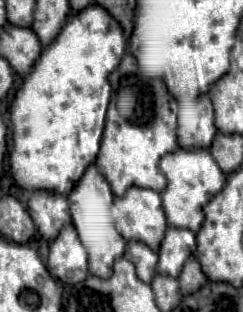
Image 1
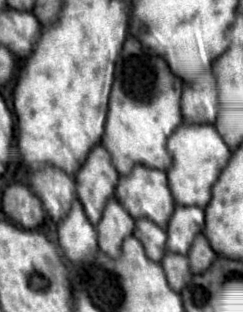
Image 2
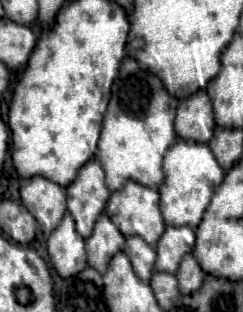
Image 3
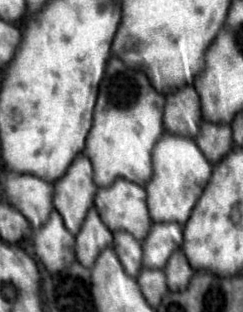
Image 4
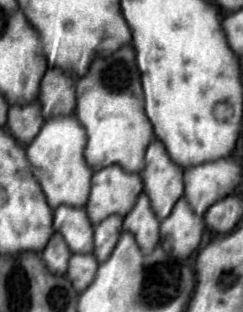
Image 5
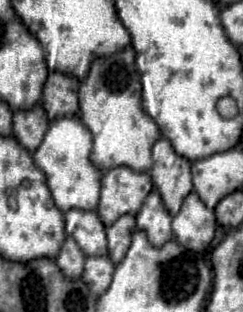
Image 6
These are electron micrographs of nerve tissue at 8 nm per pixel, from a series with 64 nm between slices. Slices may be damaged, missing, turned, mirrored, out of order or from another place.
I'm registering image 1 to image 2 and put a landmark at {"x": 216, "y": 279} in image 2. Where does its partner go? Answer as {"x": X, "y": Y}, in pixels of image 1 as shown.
{"x": 205, "y": 301}

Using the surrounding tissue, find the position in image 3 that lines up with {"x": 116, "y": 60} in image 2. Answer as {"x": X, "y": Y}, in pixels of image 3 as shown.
{"x": 113, "y": 78}

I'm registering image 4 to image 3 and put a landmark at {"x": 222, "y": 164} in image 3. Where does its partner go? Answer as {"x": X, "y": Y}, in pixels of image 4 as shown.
{"x": 210, "y": 162}

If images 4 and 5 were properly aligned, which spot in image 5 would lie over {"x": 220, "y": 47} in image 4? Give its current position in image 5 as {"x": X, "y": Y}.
{"x": 21, "y": 30}

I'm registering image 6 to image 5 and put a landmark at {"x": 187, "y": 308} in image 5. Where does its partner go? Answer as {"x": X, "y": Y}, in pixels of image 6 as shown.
{"x": 205, "y": 304}

